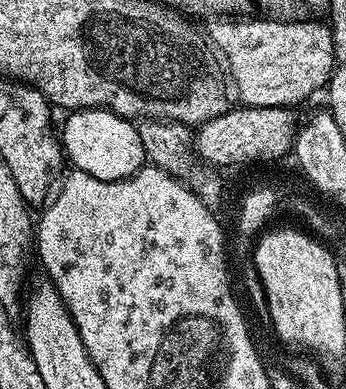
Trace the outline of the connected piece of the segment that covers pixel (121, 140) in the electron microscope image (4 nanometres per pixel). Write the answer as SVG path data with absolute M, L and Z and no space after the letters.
M78 109L66 117L69 118L65 121L65 130L59 133L59 140L72 168L95 175L95 179L122 181L138 173L146 164L137 125L130 118L115 115L109 109Z

